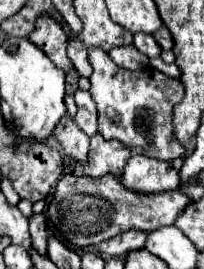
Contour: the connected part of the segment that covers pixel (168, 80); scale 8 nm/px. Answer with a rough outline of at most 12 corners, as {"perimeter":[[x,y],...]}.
{"perimeter":[[88,49],[98,133],[132,155],[184,157],[182,83]]}

